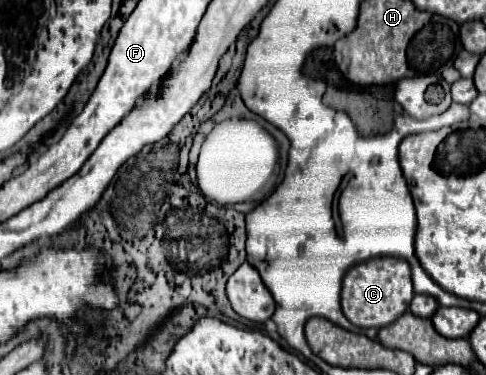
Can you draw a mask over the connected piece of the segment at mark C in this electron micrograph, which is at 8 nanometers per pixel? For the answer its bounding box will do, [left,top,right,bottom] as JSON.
[342,257,414,327]

